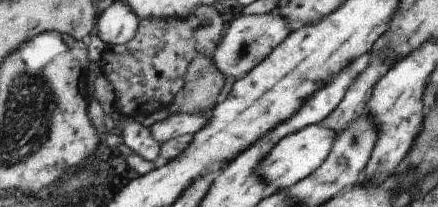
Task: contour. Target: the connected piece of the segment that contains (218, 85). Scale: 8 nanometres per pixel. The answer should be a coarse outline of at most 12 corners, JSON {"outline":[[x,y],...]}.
{"outline":[[213,56],[196,57],[172,115],[212,112],[226,86]]}

